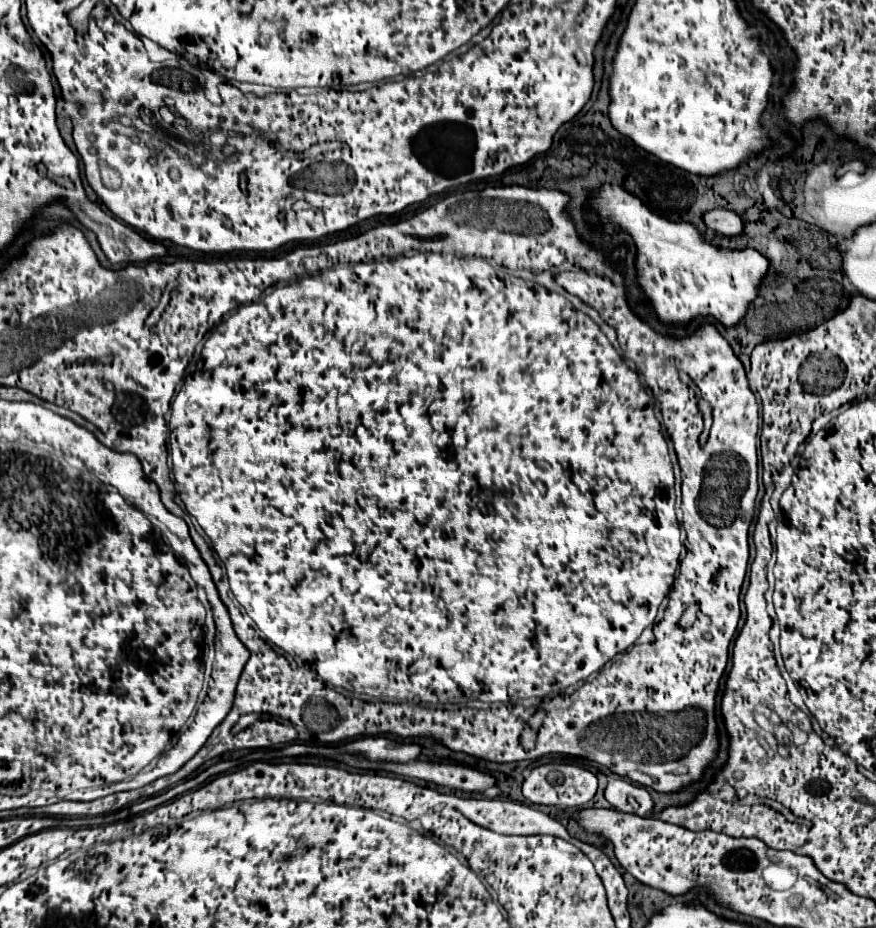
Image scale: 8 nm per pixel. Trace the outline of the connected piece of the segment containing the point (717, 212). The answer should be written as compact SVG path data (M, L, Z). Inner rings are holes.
M714 209L702 215L702 221L708 229L720 233L720 235L738 235L742 233L742 219L734 211L726 209Z

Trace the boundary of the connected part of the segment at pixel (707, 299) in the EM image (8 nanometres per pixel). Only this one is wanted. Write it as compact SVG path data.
M602 185L600 189L596 189L594 195L588 199L588 207L594 207L600 213L606 233L624 231L634 239L636 249L638 249L638 259L636 259L638 283L640 283L640 289L644 291L644 295L650 297L662 323L686 325L692 317L710 313L722 325L730 327L730 325L736 325L746 315L746 309L748 309L750 301L756 297L758 285L770 265L764 255L760 255L754 249L744 249L744 251L718 249L718 247L706 243L694 225L672 223L672 221L652 213L646 205L642 205L642 201L638 201L638 197L634 197L632 193L628 193L626 189L622 189L618 185Z

